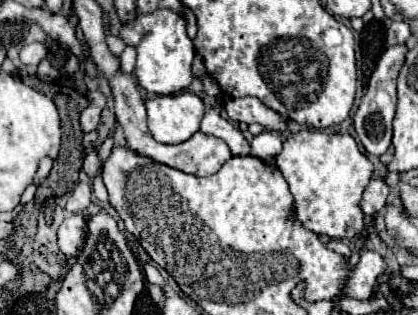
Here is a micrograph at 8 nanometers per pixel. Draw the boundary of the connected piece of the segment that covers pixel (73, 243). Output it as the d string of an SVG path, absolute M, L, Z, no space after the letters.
M82 214L68 216L58 230L58 246L70 258L78 256L86 240L86 218Z

